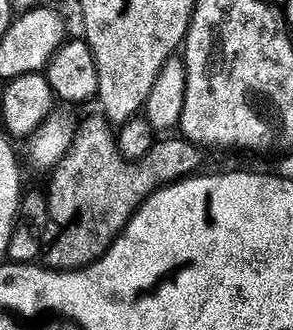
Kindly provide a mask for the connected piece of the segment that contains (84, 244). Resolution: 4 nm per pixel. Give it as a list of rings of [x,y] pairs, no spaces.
[[[97,116],[77,126],[71,149],[52,170],[54,178],[48,188],[50,228],[40,261],[57,273],[73,273],[99,261],[151,193],[201,170],[198,168],[202,165],[203,150],[178,135],[171,141],[159,140],[140,162],[125,161],[118,150],[115,130],[105,116]]]

